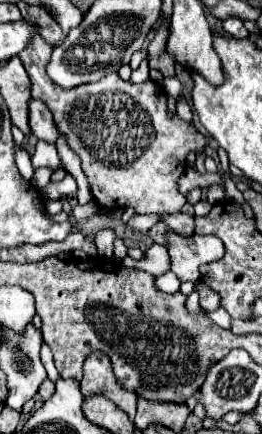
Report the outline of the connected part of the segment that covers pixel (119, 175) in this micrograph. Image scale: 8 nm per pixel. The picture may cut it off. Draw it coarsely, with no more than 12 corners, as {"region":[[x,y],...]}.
{"region":[[51,47],[19,57],[109,211],[179,213],[187,155],[161,83],[109,73],[65,91]]}

